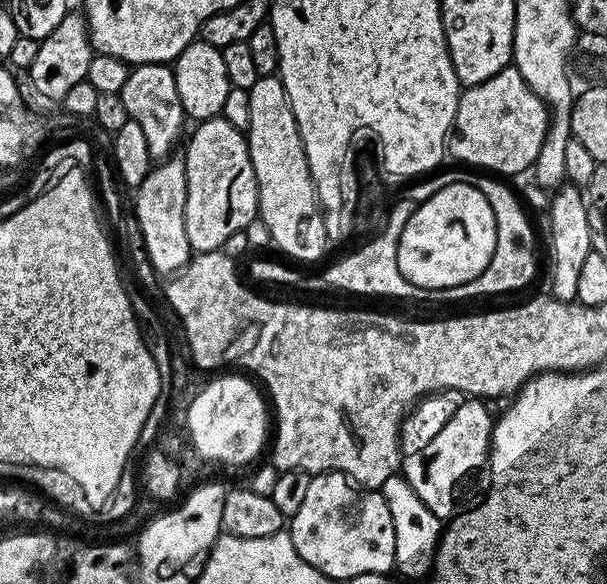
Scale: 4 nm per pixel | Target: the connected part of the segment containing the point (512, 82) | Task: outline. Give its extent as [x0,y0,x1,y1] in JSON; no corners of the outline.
[450,67,550,173]

